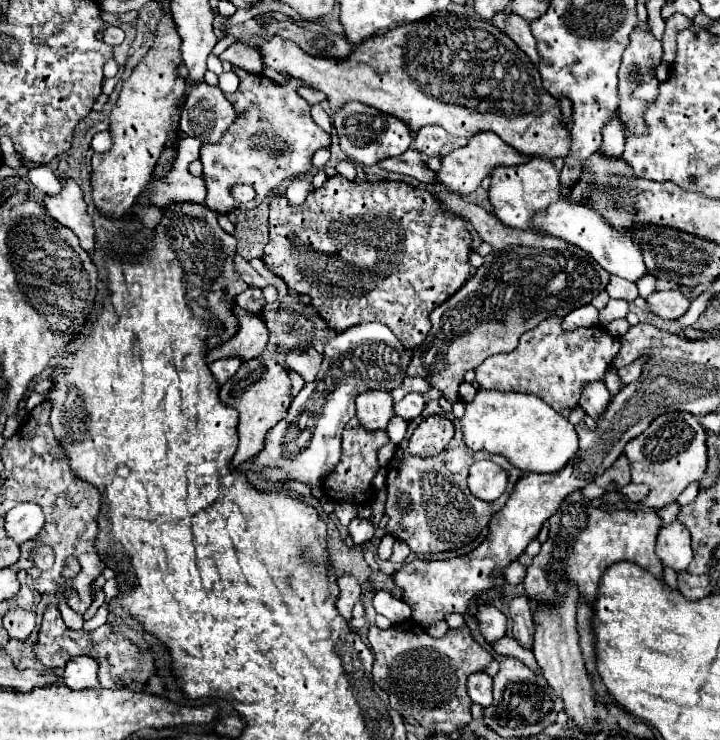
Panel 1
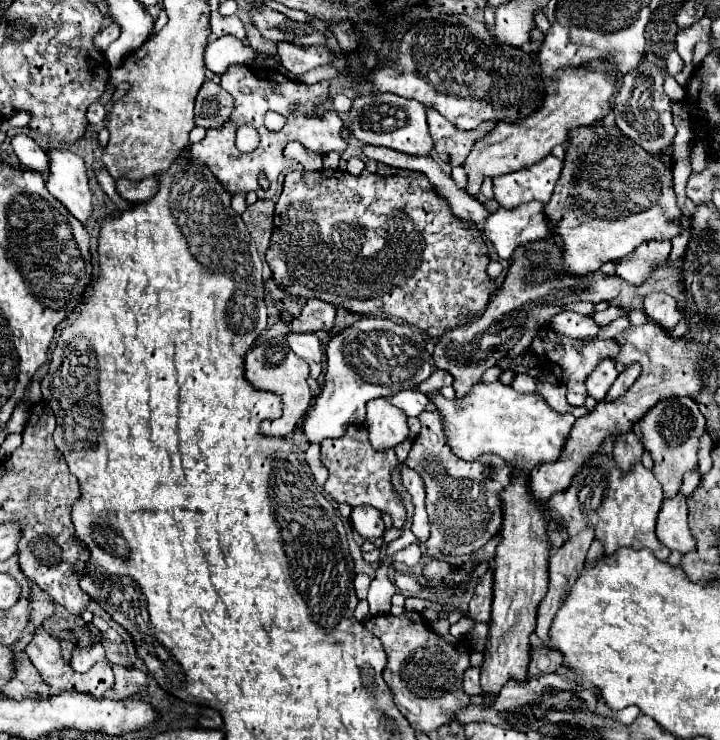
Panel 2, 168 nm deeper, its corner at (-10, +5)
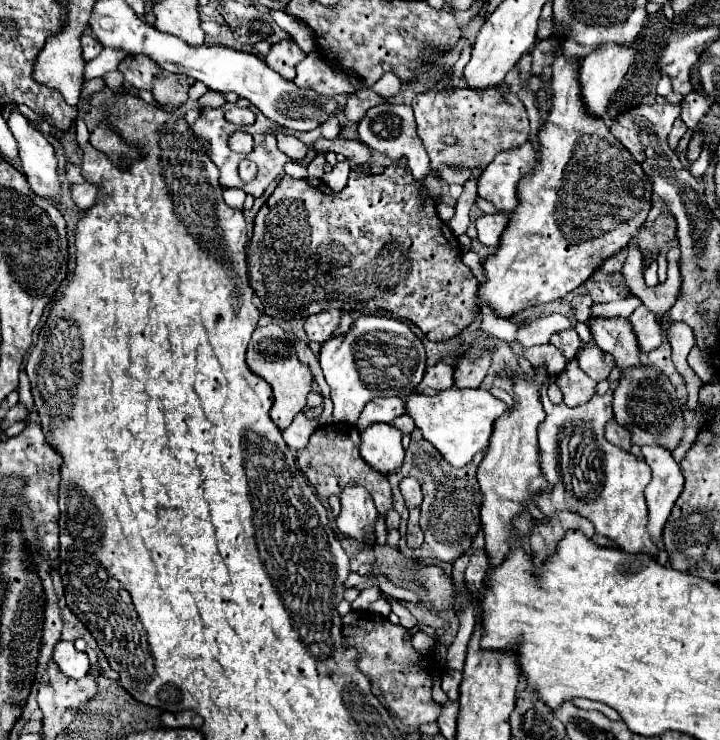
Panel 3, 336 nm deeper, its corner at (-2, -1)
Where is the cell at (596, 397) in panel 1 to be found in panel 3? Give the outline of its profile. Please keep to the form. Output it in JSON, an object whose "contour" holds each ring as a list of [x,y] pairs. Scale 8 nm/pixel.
{"contour":[[[582,342],[576,354],[576,360],[578,360],[578,366],[596,382],[608,380],[610,370],[616,366],[614,358],[602,352],[594,342]]]}

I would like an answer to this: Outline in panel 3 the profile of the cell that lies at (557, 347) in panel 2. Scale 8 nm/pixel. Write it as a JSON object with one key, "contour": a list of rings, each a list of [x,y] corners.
{"contour":[[[572,360],[564,374],[556,378],[558,388],[564,394],[564,404],[566,406],[580,406],[586,404],[594,394],[596,394],[596,382],[590,380],[580,368],[578,362]]]}

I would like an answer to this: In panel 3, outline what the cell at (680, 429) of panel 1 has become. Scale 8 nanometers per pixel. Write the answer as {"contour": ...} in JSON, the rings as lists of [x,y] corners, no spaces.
{"contour":[[[654,366],[626,368],[626,372],[622,372],[618,388],[614,390],[612,408],[616,422],[630,430],[634,444],[638,446],[658,444],[664,446],[666,450],[674,450],[678,446],[684,432],[678,396],[672,382],[664,374],[660,374]]]}

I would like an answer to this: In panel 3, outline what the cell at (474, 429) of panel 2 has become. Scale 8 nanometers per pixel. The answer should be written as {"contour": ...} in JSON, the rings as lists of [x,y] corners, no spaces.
{"contour":[[[448,388],[438,392],[436,396],[426,394],[410,394],[406,398],[406,414],[412,416],[416,426],[422,430],[422,436],[444,456],[446,462],[450,462],[454,468],[466,466],[476,452],[486,450],[492,426],[496,418],[500,418],[506,412],[506,404],[498,398],[494,398],[488,390],[482,388]]]}

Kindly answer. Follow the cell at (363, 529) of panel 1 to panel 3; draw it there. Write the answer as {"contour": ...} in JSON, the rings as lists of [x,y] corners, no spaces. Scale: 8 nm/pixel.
{"contour":[[[348,484],[342,490],[340,506],[342,510],[336,516],[338,530],[358,542],[364,542],[364,530],[376,524],[376,514],[378,514],[370,492],[366,492],[366,488],[362,486]]]}

